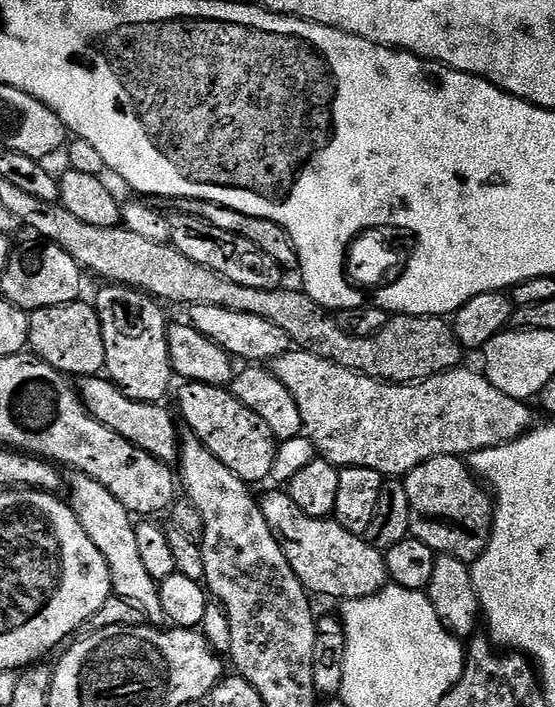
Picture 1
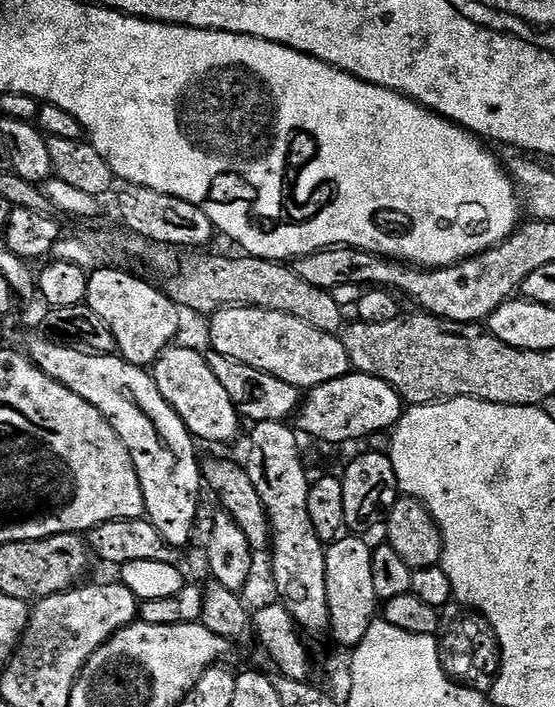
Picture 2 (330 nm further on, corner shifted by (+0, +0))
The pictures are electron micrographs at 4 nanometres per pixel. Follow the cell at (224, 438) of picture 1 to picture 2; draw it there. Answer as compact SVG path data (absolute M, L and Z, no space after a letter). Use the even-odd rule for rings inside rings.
M173 346L166 349L151 365L150 371L158 390L162 390L162 398L174 406L176 413L186 422L197 441L208 444L228 444L240 432L242 417L230 402L230 394L226 394L222 382L210 370L208 357L196 348L179 348Z

